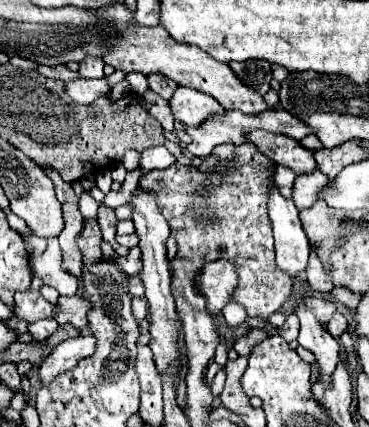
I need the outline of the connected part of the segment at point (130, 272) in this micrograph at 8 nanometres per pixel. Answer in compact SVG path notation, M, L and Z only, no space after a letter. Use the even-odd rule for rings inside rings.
M139 246L131 248L127 256L117 256L115 258L119 270L127 272L127 276L139 276L141 274L141 250Z

